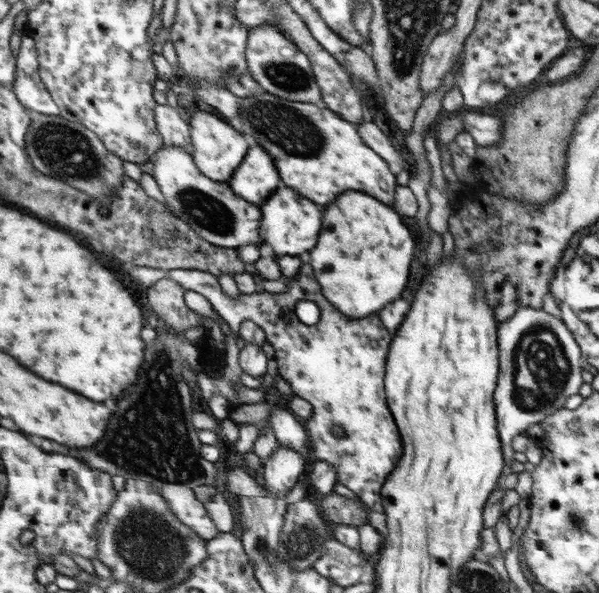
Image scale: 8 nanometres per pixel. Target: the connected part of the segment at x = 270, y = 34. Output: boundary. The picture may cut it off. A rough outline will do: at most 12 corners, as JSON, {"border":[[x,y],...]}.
{"border":[[275,25],[249,29],[249,74],[326,107],[308,56]]}

